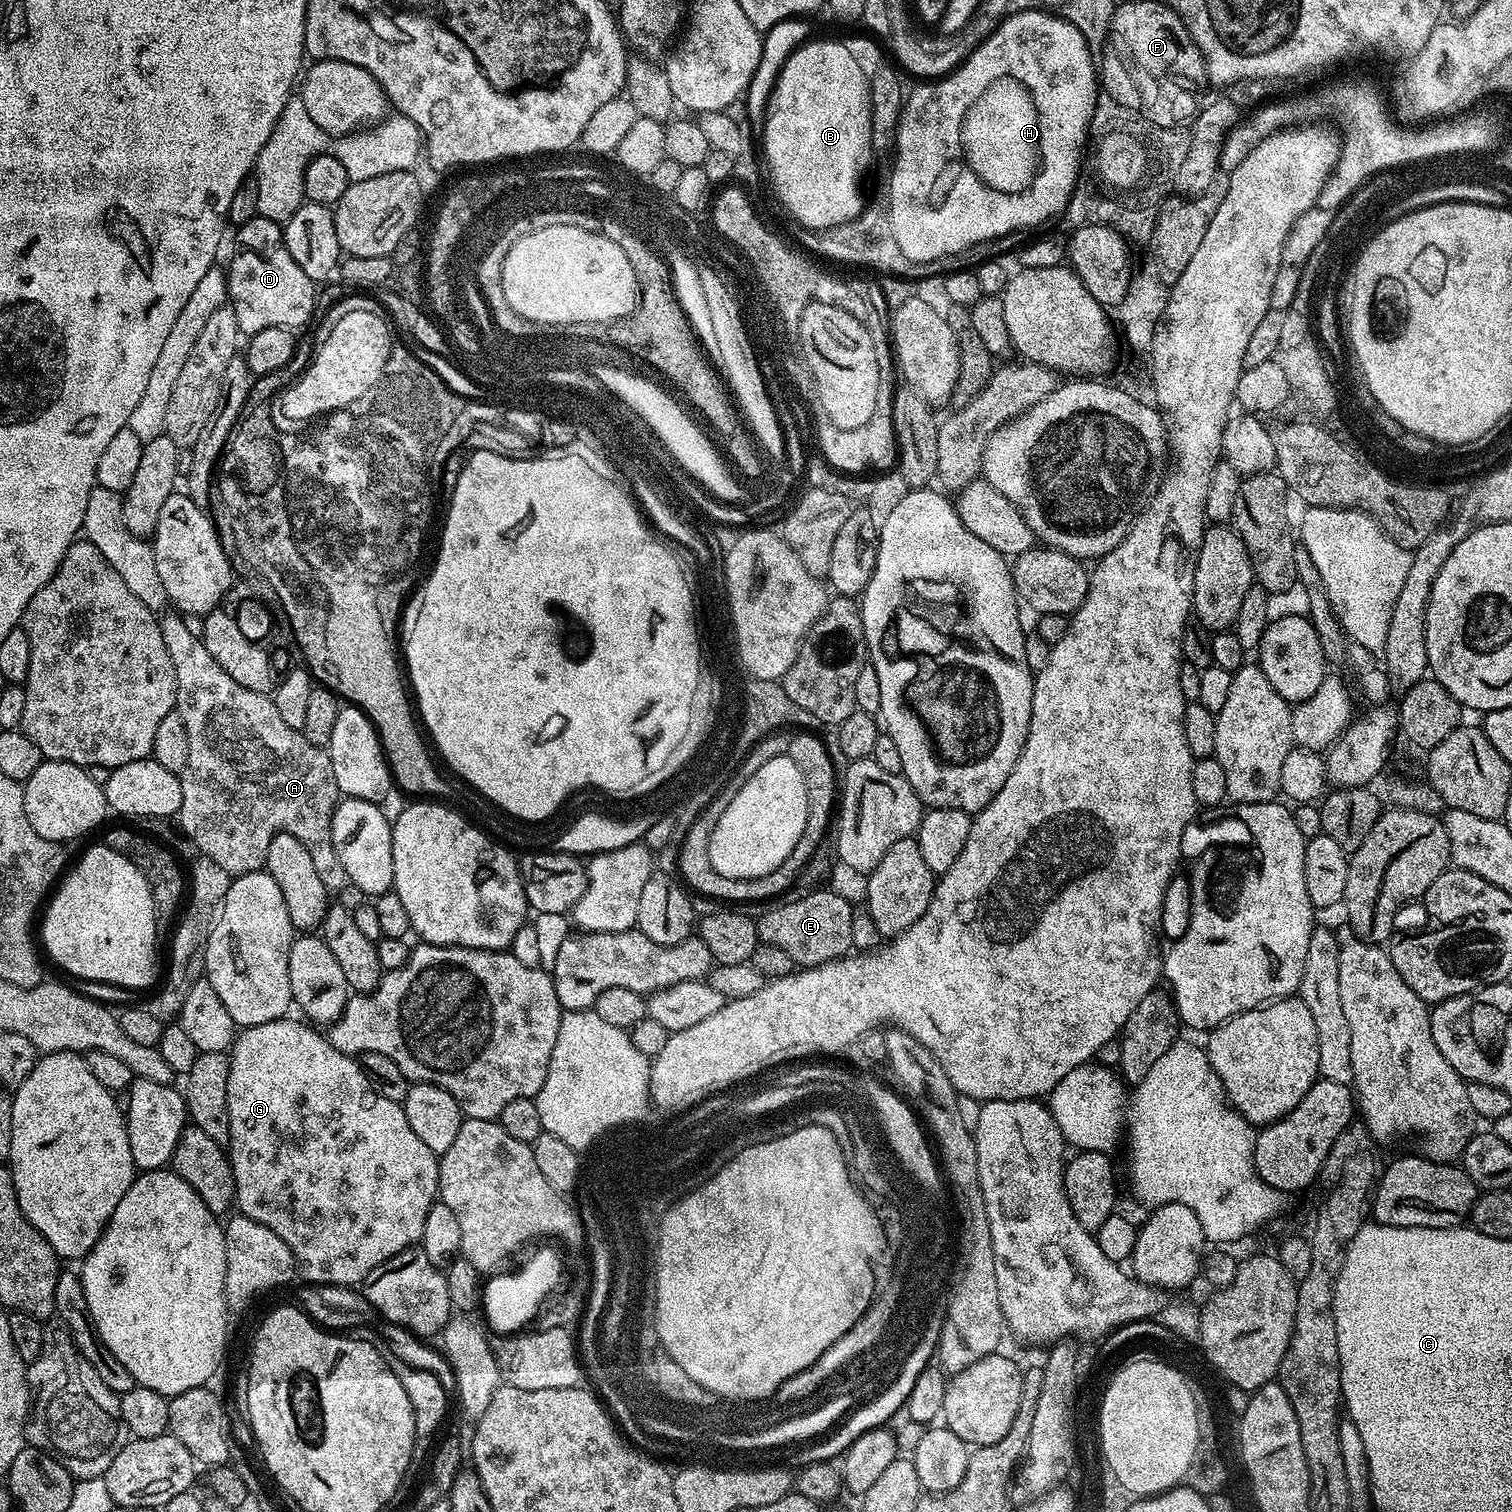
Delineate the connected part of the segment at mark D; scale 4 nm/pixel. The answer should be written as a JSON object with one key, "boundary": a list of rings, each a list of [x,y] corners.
{"boundary":[[[256,215],[245,224],[235,229],[236,249],[232,252],[232,261],[226,264],[226,275],[228,278],[228,300],[231,307],[236,310],[238,326],[245,337],[258,334],[258,330],[270,330],[270,326],[284,327],[291,330],[299,330],[316,309],[317,285],[294,262],[290,250],[286,250],[283,227],[277,221]]]}

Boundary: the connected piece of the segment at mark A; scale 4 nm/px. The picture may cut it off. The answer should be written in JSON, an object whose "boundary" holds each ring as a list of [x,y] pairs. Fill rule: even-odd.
{"boundary":[[[168,610],[159,621],[162,642],[166,642],[166,654],[170,654],[176,675],[174,711],[182,718],[182,726],[186,726],[188,753],[184,771],[179,773],[182,806],[178,821],[181,830],[192,839],[200,856],[218,862],[232,878],[261,871],[272,839],[279,832],[294,834],[294,838],[310,850],[310,858],[314,858],[314,867],[322,877],[322,886],[326,886],[330,894],[337,894],[349,882],[346,869],[338,862],[338,854],[334,854],[330,834],[332,815],[342,797],[338,782],[334,782],[334,766],[330,766],[327,751],[311,744],[301,729],[286,726],[271,695],[238,686],[238,682],[214,662],[203,640],[190,631],[187,621],[179,613]]]}

